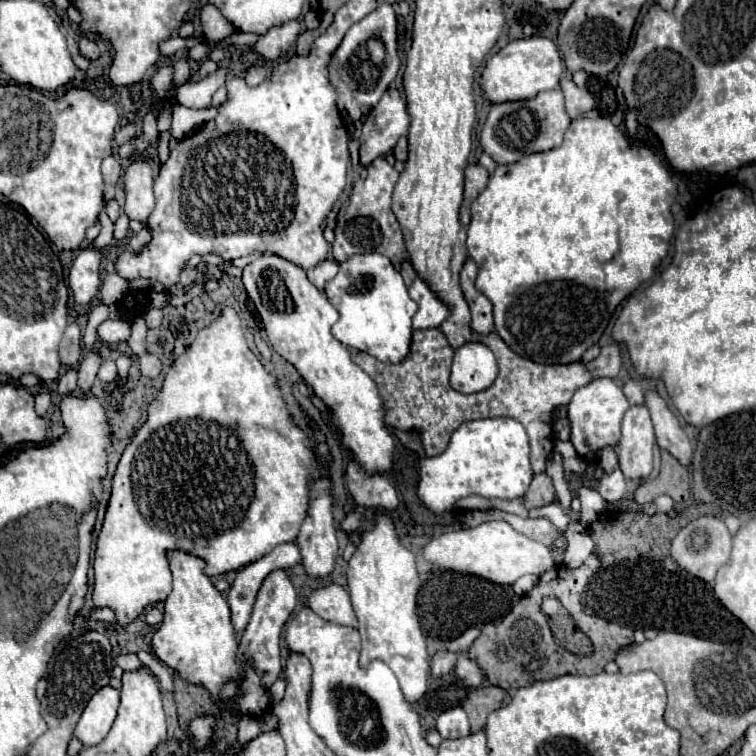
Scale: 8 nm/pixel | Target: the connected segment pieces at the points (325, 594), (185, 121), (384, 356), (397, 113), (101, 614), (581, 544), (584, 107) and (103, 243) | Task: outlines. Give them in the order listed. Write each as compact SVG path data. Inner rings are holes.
M329 584L313 590L309 594L309 608L323 620L345 626L357 626L349 594L339 584Z
M179 102L173 104L171 116L173 116L173 124L171 124L171 132L175 140L183 140L191 134L195 134L195 130L199 130L203 124L207 124L209 120L213 120L217 116L219 108L205 108L205 110L191 110L187 106L181 106Z
M377 252L355 254L355 258L341 262L337 276L327 282L325 294L339 312L339 320L333 326L333 336L339 342L343 342L345 346L357 348L361 352L367 352L381 362L391 362L391 364L401 362L409 354L409 344L411 344L411 336L413 336L411 318L417 312L417 304L411 300L401 274L393 268L393 264L389 262L387 256L377 254Z
M389 90L389 94L385 92L363 124L359 136L361 164L369 166L375 158L385 156L397 144L397 140L407 134L407 130L409 114L403 94L395 90Z
M91 608L89 616L91 616L91 620L95 620L95 622L115 624L115 612L113 612L111 608Z
M573 522L567 530L565 530L565 538L567 538L567 550L565 550L565 558L563 564L567 568L579 568L593 552L593 540L587 534L587 530L579 524Z
M561 78L559 88L563 90L563 96L565 96L565 110L567 110L567 116L569 116L571 120L573 120L573 118L579 118L583 112L595 108L593 96L591 96L585 88L577 88L577 86L573 84L573 80Z
M105 201L99 217L102 228L100 234L92 243L92 246L96 249L102 249L104 247L107 247L111 245L113 241L114 223L112 223L106 213L106 206L107 202Z

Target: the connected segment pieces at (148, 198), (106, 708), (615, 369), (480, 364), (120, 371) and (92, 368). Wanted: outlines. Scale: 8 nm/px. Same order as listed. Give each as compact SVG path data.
M133 160L125 170L125 214L133 220L147 222L155 206L153 168L147 160Z
M103 686L87 702L73 734L81 740L83 746L99 744L111 730L113 720L117 716L117 708L119 708L119 690Z
M609 344L609 346L603 346L601 348L601 354L587 364L589 372L593 378L615 378L619 374L619 368L621 368L621 348L619 344Z
M467 342L455 350L451 368L451 386L463 394L489 388L497 378L497 360L491 348L481 342Z
M123 354L123 356L119 356L119 358L115 360L115 366L117 366L117 380L115 380L115 384L119 384L119 388L123 388L121 382L127 378L127 370L129 370L129 366L131 366L131 360Z
M87 352L83 356L83 362L79 366L79 378L77 378L77 388L81 390L81 394L89 394L93 380L97 376L97 370L101 366L101 358L97 352Z

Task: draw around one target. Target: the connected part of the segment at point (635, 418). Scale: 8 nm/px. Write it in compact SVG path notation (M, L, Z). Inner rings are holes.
M631 406L623 418L621 424L621 440L617 446L617 458L619 458L619 468L625 476L625 480L645 480L651 470L653 470L653 444L655 444L655 434L653 434L653 424L647 414L645 406Z

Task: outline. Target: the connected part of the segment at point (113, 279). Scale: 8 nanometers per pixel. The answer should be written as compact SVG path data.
M105 273L103 275L100 297L105 305L109 306L120 301L127 291L128 282L123 280L118 274Z

